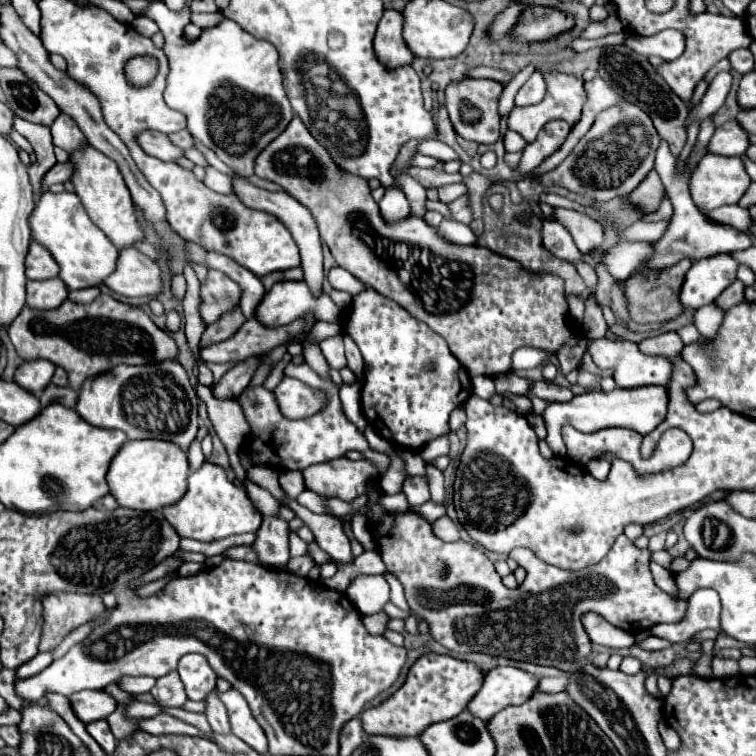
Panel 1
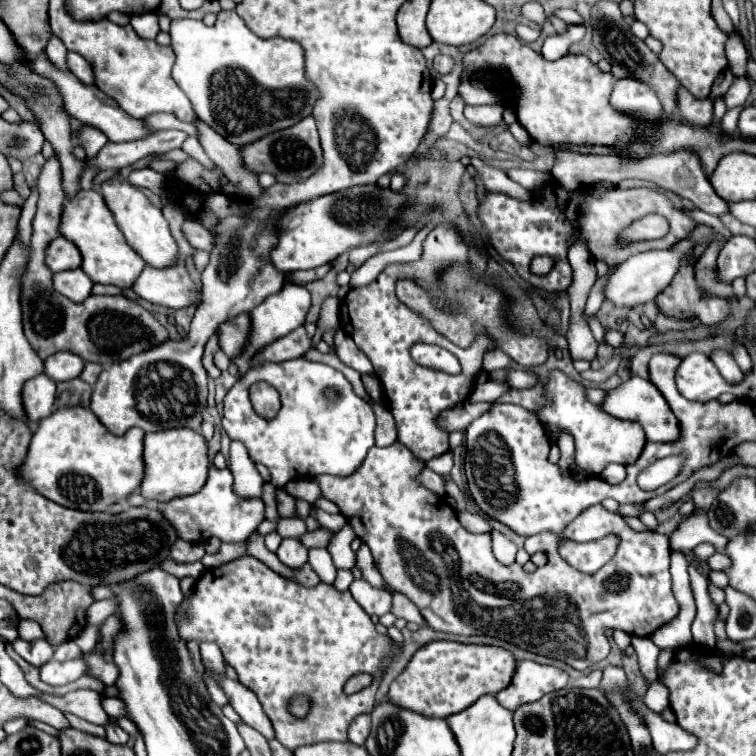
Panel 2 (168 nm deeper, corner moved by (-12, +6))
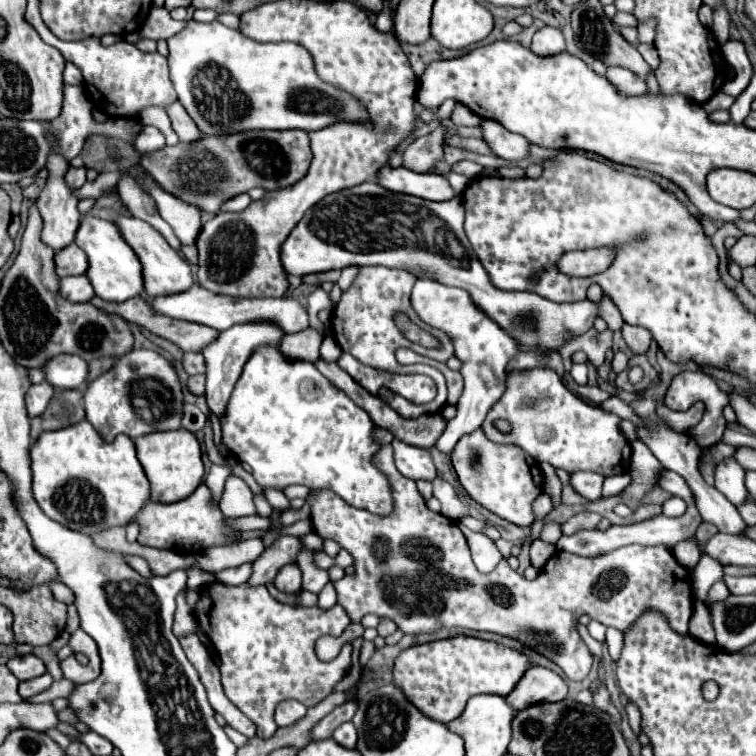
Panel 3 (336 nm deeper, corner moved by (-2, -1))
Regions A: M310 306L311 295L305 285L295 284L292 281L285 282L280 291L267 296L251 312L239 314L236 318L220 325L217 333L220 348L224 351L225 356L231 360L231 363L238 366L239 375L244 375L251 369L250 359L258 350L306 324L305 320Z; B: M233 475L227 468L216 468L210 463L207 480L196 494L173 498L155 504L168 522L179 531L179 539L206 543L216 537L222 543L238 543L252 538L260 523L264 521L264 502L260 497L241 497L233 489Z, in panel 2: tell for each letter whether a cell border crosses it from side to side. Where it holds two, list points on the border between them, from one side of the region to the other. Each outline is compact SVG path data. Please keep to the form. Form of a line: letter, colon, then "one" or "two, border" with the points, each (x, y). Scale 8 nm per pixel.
A: two, border (249, 313), (251, 322), (249, 342), (244, 351), (231, 361)
B: one

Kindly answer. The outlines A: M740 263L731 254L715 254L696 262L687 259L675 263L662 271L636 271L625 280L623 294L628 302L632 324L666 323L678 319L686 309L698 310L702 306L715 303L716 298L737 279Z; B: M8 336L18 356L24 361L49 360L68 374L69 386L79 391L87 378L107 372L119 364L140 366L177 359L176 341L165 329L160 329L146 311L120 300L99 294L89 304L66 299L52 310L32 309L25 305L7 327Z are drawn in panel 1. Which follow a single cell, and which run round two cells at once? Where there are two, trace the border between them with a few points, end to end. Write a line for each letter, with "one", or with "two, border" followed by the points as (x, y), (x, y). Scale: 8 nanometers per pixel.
A: two, border (692, 262), (685, 273), (679, 291), (679, 301), (685, 309)
B: one

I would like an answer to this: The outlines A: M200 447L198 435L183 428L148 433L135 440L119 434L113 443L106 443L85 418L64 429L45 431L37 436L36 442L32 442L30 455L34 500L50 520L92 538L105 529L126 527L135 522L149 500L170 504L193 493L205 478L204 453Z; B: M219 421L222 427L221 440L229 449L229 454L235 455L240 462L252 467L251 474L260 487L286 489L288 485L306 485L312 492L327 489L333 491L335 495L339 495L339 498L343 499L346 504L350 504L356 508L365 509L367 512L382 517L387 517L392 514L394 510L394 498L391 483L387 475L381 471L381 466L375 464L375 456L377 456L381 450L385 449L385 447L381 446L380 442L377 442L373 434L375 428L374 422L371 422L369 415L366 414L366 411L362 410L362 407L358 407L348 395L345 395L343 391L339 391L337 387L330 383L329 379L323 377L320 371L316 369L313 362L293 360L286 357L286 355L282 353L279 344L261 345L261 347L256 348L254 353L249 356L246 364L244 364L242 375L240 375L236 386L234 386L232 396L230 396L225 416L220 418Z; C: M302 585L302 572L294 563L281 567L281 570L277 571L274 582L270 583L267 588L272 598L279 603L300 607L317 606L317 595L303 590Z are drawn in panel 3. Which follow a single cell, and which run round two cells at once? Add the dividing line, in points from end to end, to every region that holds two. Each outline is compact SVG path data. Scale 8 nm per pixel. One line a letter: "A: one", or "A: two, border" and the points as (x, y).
A: two, border (133, 440), (137, 459), (149, 482), (149, 499)
B: one
C: two, border (273, 583), (283, 593), (297, 593), (302, 590)

